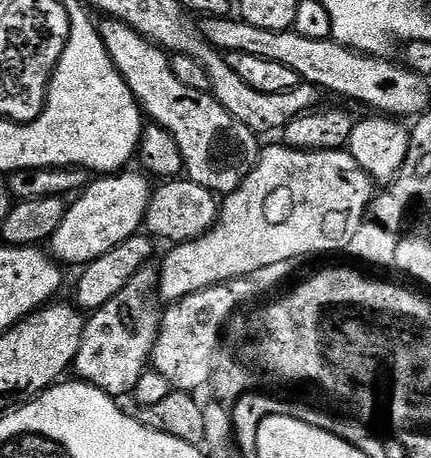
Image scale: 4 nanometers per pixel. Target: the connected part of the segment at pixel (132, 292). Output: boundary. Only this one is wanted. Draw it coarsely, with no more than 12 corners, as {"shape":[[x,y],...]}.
{"shape":[[141,269],[85,322],[72,368],[111,398],[150,368],[162,310]]}

